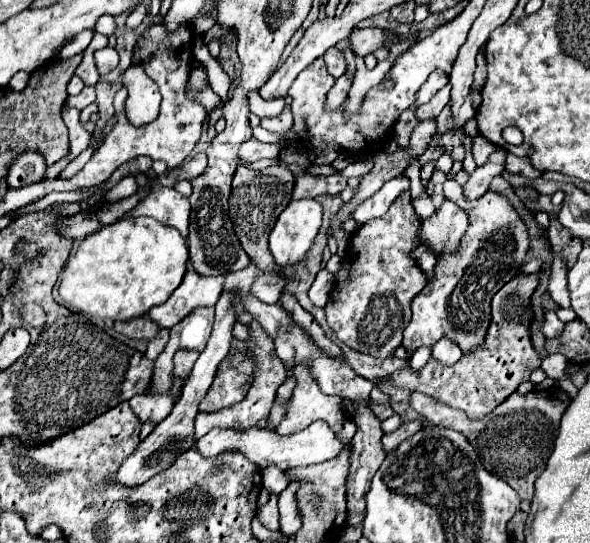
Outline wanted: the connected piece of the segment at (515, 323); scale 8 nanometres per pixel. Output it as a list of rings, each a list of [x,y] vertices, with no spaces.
[[[517,273],[509,283],[505,283],[491,301],[493,319],[485,337],[485,343],[471,355],[463,355],[455,367],[447,369],[439,365],[435,359],[431,359],[421,371],[411,371],[409,367],[395,371],[393,375],[379,379],[377,387],[401,387],[409,391],[419,391],[425,395],[435,397],[437,401],[461,409],[467,413],[469,419],[483,419],[491,409],[495,409],[503,399],[507,399],[511,393],[517,391],[517,387],[525,381],[529,381],[531,371],[541,367],[541,355],[531,343],[531,321],[533,321],[533,309],[531,309],[531,295],[535,293],[539,285],[539,273]]]

